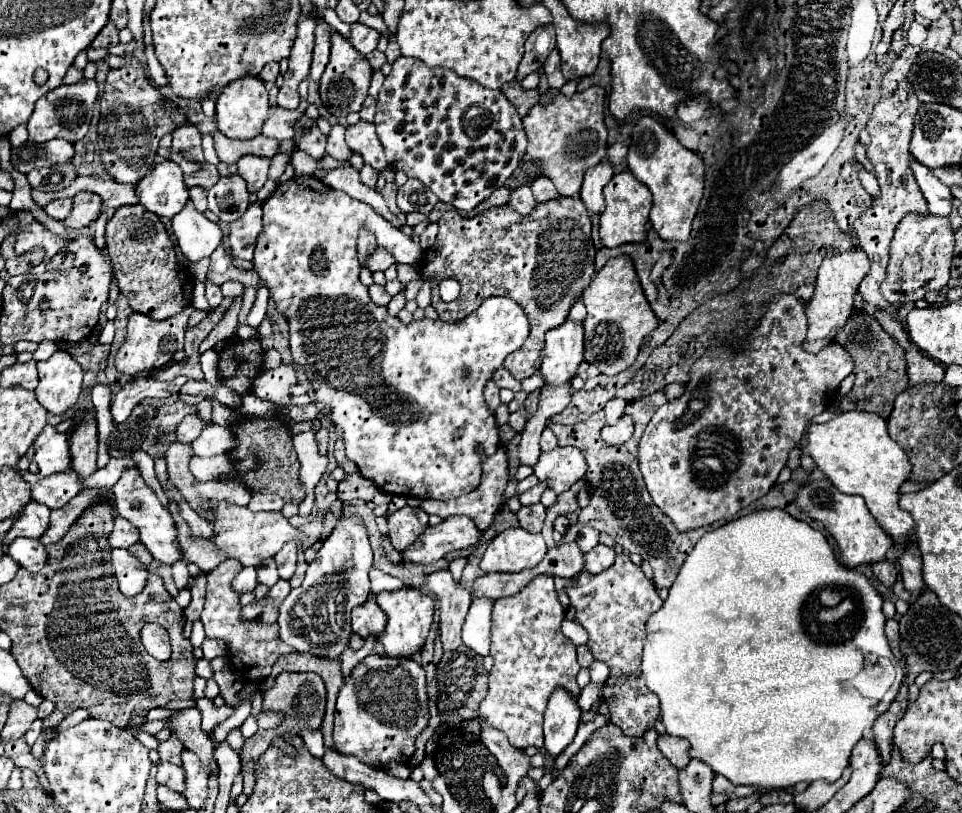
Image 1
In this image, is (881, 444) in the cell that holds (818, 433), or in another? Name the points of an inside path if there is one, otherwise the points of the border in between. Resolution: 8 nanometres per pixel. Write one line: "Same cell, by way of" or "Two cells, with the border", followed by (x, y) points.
Same cell, by way of (835, 451)

